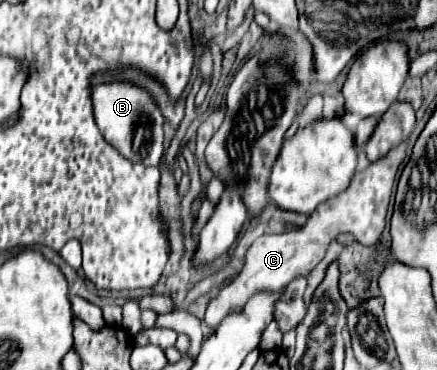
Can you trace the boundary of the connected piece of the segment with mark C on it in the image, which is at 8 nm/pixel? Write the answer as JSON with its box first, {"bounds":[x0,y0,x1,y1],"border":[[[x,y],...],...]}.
{"bounds":[205,141,407,331],"border":[[[407,141],[399,143],[399,147],[403,147],[403,151],[393,149],[393,151],[389,151],[389,155],[371,163],[365,171],[355,173],[353,179],[351,179],[351,185],[341,195],[321,203],[315,209],[315,213],[309,215],[309,219],[303,227],[285,231],[281,235],[259,237],[247,251],[247,261],[245,261],[243,271],[231,283],[227,283],[219,291],[217,297],[211,299],[211,303],[207,307],[207,313],[205,313],[205,325],[213,331],[229,311],[241,309],[243,303],[255,291],[261,291],[261,289],[279,291],[281,287],[291,283],[295,277],[309,275],[309,271],[313,271],[315,265],[319,265],[321,259],[325,257],[327,247],[341,233],[353,235],[355,241],[361,243],[361,245],[375,245],[379,241],[381,233],[383,233],[383,227],[385,227],[391,189],[393,189],[393,183],[395,183],[397,167],[401,165],[401,161],[407,155]]]}

